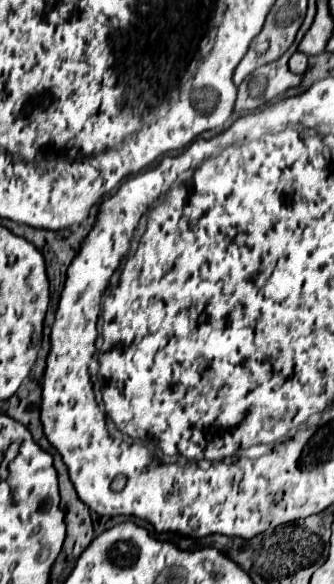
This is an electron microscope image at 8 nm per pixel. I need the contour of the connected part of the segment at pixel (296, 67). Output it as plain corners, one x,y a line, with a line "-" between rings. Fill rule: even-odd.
296,51
296,53
290,57
290,61
288,61
288,67
290,67
290,71
292,71
292,73
298,73
298,75
302,75
302,73
308,69
308,57
306,57
304,53

